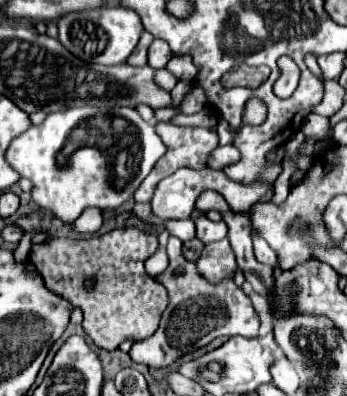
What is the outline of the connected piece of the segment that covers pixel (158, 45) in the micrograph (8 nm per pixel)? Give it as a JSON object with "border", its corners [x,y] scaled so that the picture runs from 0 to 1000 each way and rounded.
{"border":[[[444,98],[438,114],[427,119],[427,164],[438,174],[467,174],[467,169],[478,169],[478,159],[490,149],[496,149],[496,134],[490,134],[484,109],[467,98]]]}

